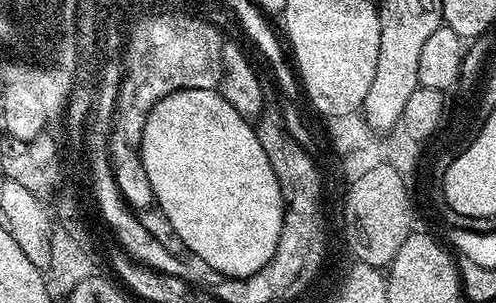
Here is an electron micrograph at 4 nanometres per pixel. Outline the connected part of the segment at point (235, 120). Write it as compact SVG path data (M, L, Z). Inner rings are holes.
M183 89L162 98L150 110L143 130L141 140L141 158L146 168L147 178L151 180L151 190L154 191L155 204L160 209L171 226L175 228L184 247L193 252L196 259L207 262L207 264L219 272L222 277L245 277L255 274L261 267L266 266L268 260L276 252L276 243L279 242L281 227L284 224L284 216L287 213L285 203L282 200L279 182L276 180L275 171L271 168L267 154L260 145L254 125L248 119L235 112L230 102L224 100L220 92L211 89Z

